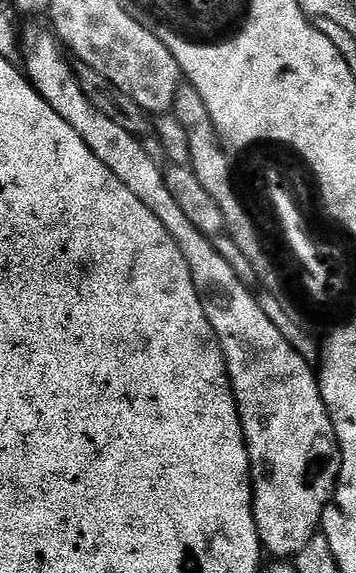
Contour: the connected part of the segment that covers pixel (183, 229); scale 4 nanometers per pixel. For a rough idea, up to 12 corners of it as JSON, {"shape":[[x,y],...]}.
{"shape":[[49,26],[24,74],[190,266],[250,458],[263,548],[294,557],[336,455],[313,366],[100,113]]}

